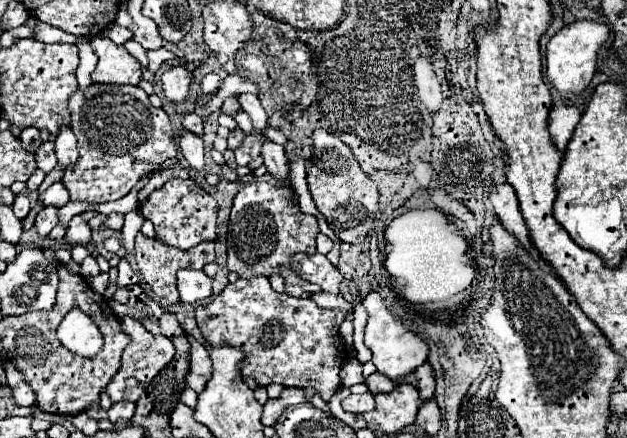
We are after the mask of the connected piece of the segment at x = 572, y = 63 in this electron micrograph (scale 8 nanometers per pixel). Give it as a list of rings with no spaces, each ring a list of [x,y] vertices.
[[[577,21],[571,25],[565,25],[561,31],[557,31],[549,43],[547,43],[547,77],[549,83],[561,93],[563,99],[573,101],[577,99],[585,87],[591,83],[595,65],[597,65],[597,53],[601,45],[607,41],[609,27],[605,23],[597,21]]]

